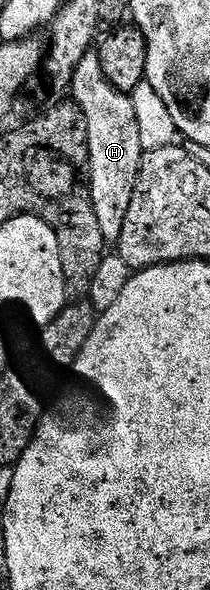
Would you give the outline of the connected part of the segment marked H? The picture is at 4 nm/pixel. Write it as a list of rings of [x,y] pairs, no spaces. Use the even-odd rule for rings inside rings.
[[[89,52],[80,61],[75,76],[68,87],[72,101],[84,112],[88,120],[88,148],[90,149],[90,196],[94,214],[101,219],[100,232],[106,244],[121,240],[121,228],[136,188],[143,148],[140,144],[140,127],[136,124],[136,108],[132,108],[129,93],[122,93],[104,74],[97,53]]]

